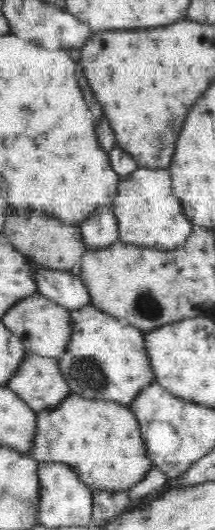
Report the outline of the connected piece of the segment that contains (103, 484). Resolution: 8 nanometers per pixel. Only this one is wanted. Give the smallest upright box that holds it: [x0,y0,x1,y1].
[32,394,153,493]

